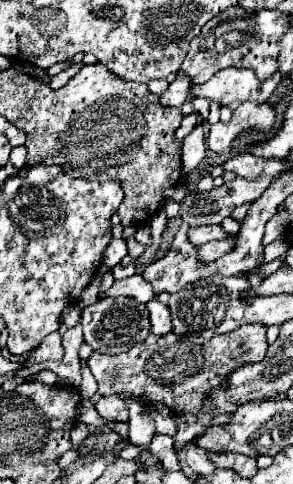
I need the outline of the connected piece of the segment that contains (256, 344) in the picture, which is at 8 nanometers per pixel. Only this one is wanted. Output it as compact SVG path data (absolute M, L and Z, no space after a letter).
M253 323L239 327L237 331L215 335L203 341L201 337L189 335L149 335L143 343L133 345L121 355L103 355L93 351L87 365L91 367L97 383L99 395L109 397L115 393L129 393L139 401L161 401L171 411L203 411L205 393L217 385L225 385L225 377L239 365L261 361L265 357L265 335L263 325Z

